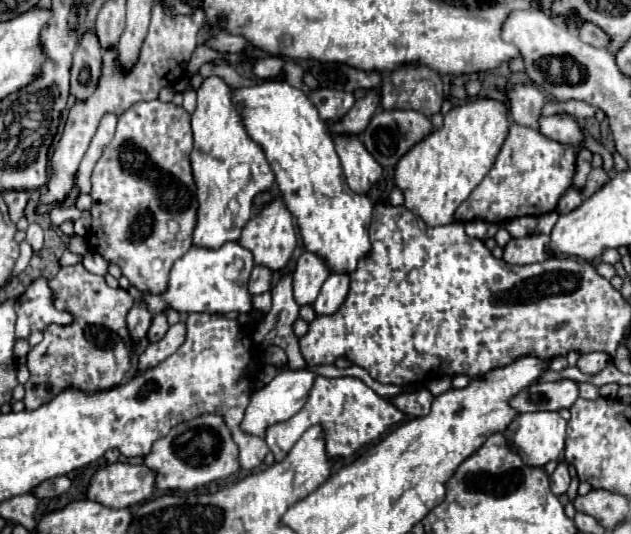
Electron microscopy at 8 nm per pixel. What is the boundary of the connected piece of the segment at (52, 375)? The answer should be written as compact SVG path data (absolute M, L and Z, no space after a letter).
M81 264L65 266L49 282L53 304L57 310L73 314L73 322L65 326L47 326L43 340L29 350L27 366L31 378L25 384L25 410L37 410L67 386L87 392L109 390L123 382L131 368L133 338L127 330L125 316L133 306L133 298L123 288L109 288L103 276L87 272Z

